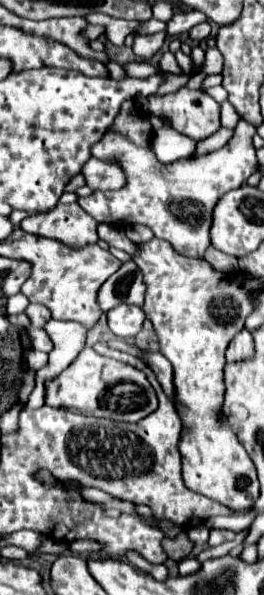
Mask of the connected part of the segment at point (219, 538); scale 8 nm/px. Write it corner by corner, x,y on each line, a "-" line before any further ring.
214,528
210,530
210,540
208,540
208,546
220,546
228,540
234,540
236,532
234,530
224,530
224,528

